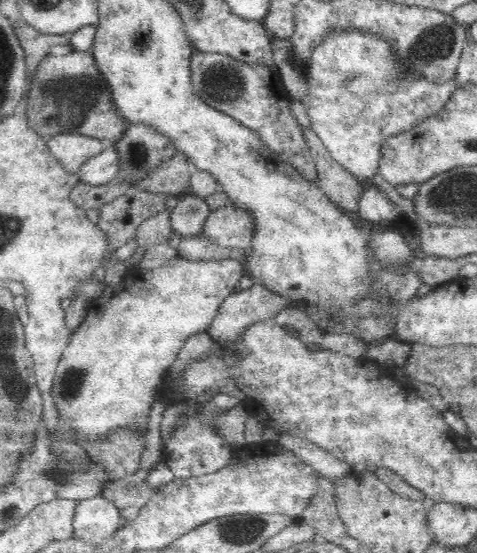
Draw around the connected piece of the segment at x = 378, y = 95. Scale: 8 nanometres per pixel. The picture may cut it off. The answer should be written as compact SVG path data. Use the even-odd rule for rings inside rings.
M336 29L318 47L314 47L310 61L301 66L304 80L308 84L308 95L304 97L305 109L312 130L324 143L330 156L348 174L371 178L376 175L381 159L383 144L393 135L400 134L436 115L442 105L458 89L455 77L446 83L432 83L417 73L411 73L393 52L393 43L381 35L368 35L361 29Z

